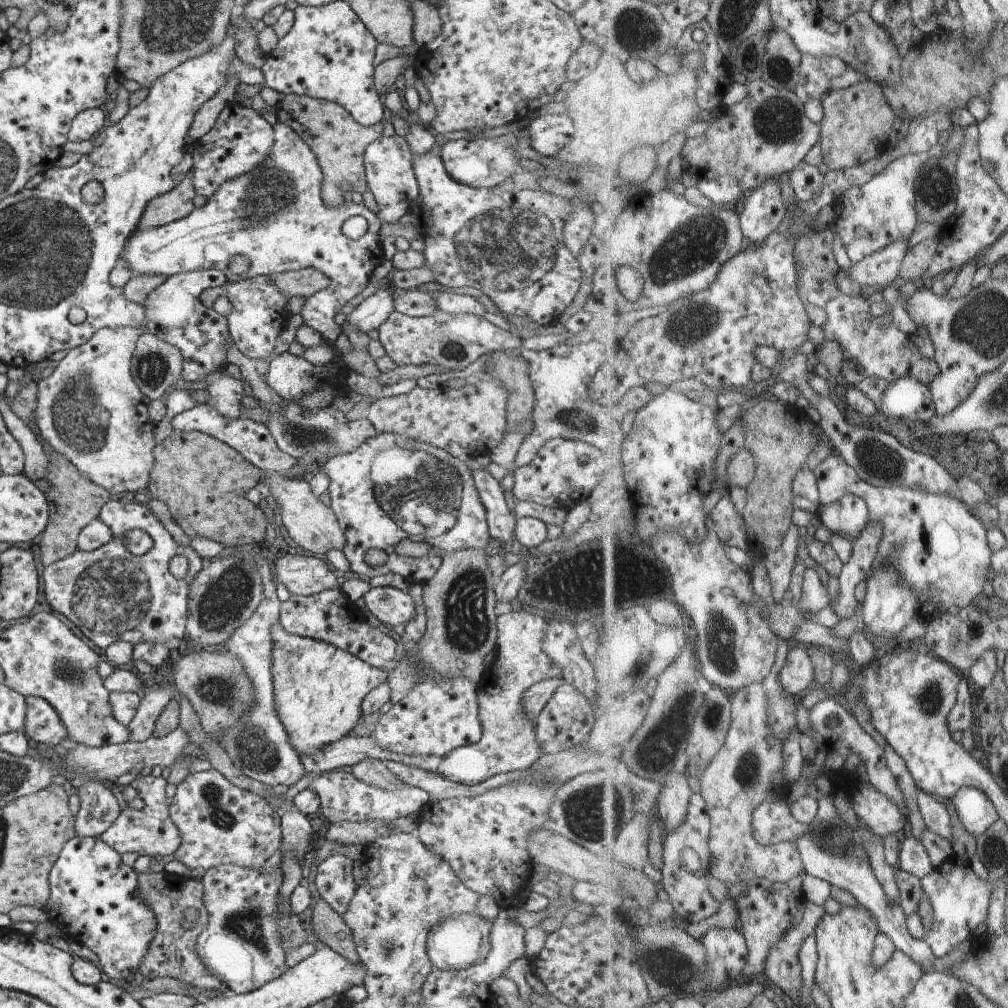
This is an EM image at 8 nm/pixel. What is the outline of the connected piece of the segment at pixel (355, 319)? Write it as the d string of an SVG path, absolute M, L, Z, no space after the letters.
M378 289L376 294L366 298L348 319L364 333L378 329L395 311L394 295L390 289Z

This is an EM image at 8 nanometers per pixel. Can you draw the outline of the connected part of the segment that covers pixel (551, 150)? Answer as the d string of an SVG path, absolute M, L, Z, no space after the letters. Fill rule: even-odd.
M551 112L531 122L529 127L531 147L540 156L558 158L560 150L571 140L573 130L571 114L557 115Z

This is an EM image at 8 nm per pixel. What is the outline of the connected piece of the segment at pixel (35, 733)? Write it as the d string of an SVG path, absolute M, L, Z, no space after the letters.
M29 695L26 700L25 735L38 744L59 749L61 741L67 738L68 730L62 724L58 712L44 698Z

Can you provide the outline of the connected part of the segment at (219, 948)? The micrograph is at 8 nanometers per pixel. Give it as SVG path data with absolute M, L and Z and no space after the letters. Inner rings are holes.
M218 864L201 880L207 922L195 939L195 953L206 970L236 994L257 990L288 970L276 920L284 872L281 865L265 870L266 864L259 868Z

